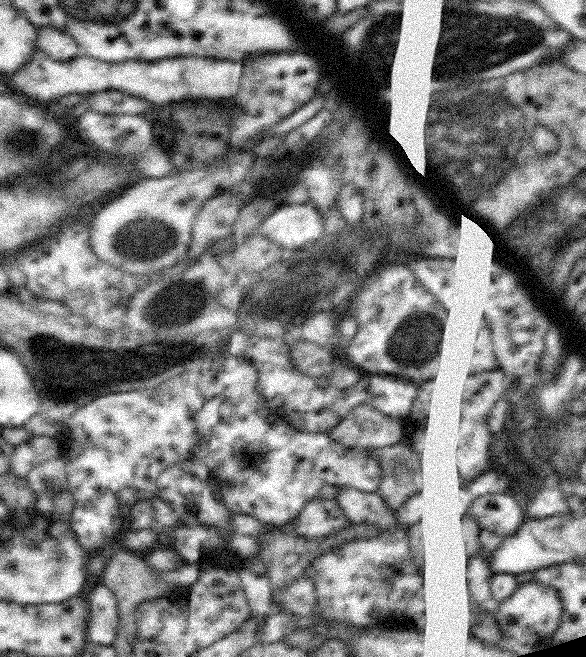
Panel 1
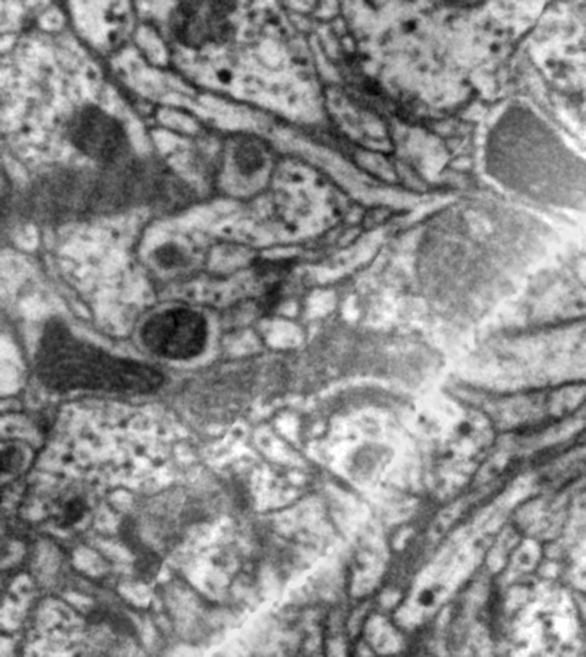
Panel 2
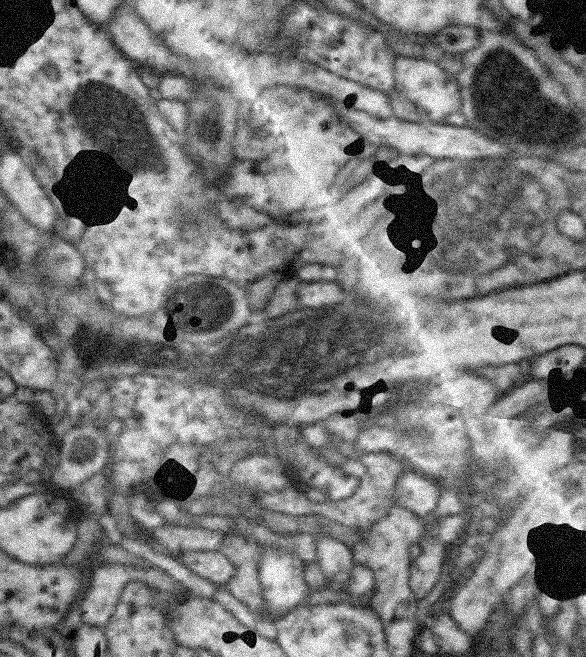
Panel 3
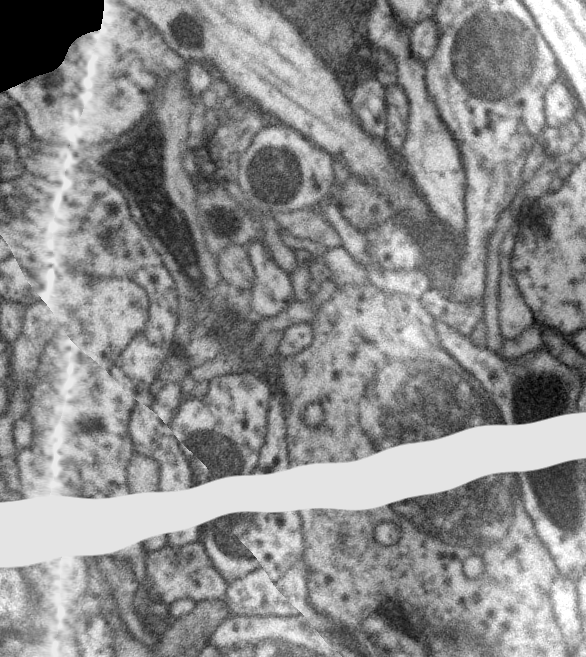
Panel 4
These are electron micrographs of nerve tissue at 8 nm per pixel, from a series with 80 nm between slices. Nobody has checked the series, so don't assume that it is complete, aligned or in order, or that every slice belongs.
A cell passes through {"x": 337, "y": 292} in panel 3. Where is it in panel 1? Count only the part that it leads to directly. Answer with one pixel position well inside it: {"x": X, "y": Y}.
{"x": 294, "y": 227}

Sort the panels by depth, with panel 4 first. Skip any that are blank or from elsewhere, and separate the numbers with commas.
4, 1, 2, 3

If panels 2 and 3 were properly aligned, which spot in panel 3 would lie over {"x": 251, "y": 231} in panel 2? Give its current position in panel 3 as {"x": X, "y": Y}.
{"x": 270, "y": 196}

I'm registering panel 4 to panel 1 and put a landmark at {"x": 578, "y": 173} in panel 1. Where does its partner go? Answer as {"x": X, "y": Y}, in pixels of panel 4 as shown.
{"x": 455, "y": 602}

